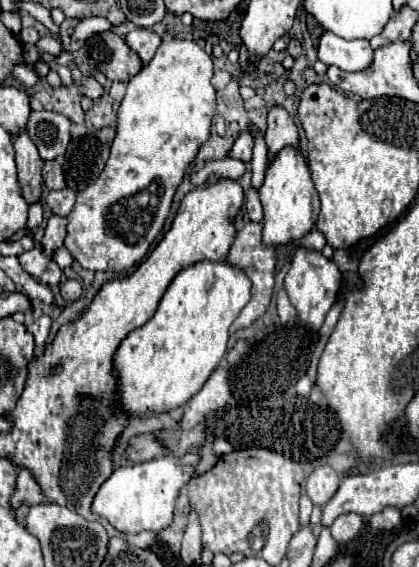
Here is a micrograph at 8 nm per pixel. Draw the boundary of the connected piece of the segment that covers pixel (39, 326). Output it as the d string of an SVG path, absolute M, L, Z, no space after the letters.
M39 316L35 318L35 322L29 326L29 332L35 336L35 344L37 344L37 354L43 352L45 348L45 340L49 336L49 330L51 330L51 318L49 316Z

